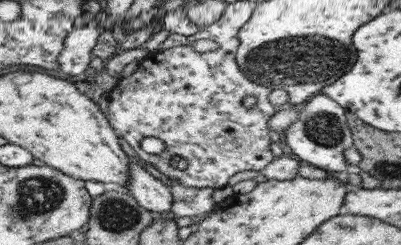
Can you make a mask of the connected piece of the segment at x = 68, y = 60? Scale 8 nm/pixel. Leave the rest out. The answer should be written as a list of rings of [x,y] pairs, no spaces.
[[[97,21],[73,28],[65,38],[64,48],[57,56],[58,69],[67,75],[85,73],[93,58],[91,50],[97,45],[97,37],[103,31],[104,29]]]

